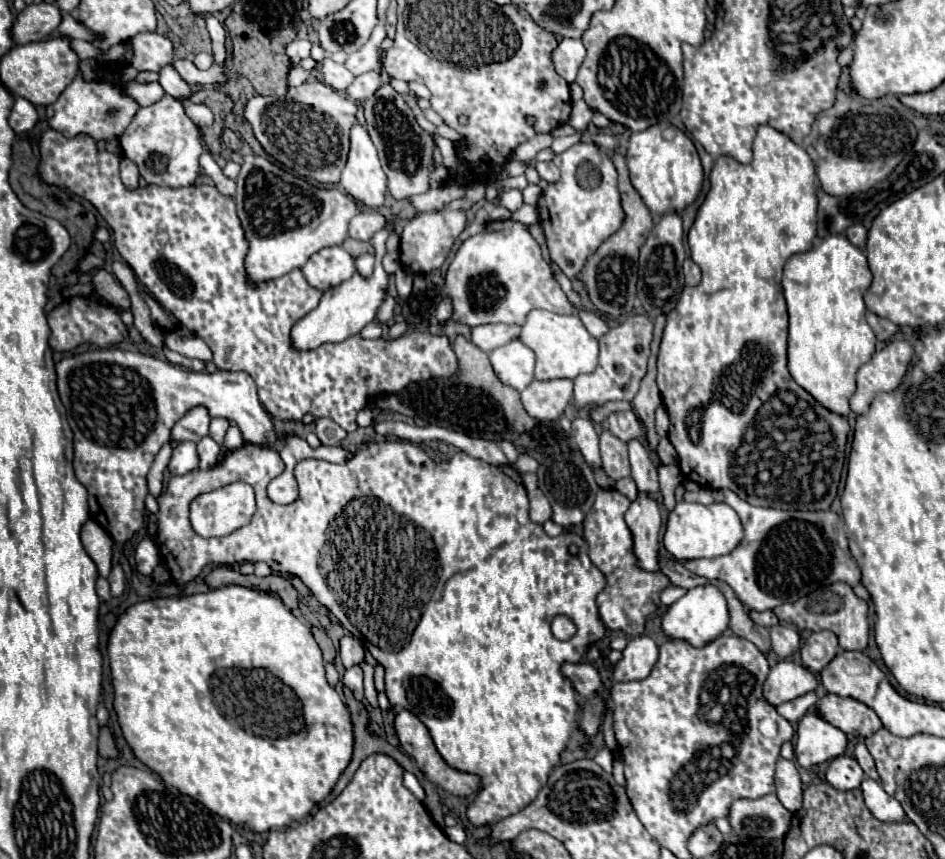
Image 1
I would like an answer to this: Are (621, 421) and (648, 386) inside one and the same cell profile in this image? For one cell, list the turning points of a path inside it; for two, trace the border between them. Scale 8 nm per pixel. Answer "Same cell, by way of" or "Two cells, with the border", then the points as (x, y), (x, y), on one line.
Two cells, with the border (633, 409), (637, 413), (637, 416), (640, 418), (640, 421), (643, 423), (644, 429), (646, 430), (647, 440), (650, 444), (650, 448)

